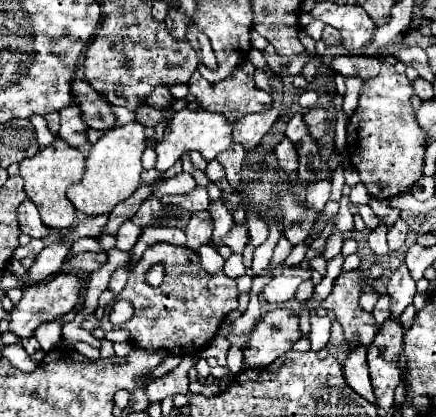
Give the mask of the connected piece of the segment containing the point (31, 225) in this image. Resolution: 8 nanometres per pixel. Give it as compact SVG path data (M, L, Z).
M29 199L23 201L23 205L19 205L19 211L17 211L17 221L21 225L21 231L27 233L29 237L47 237L49 229L43 225L41 217L39 217L39 211L35 209L35 203L31 203Z

